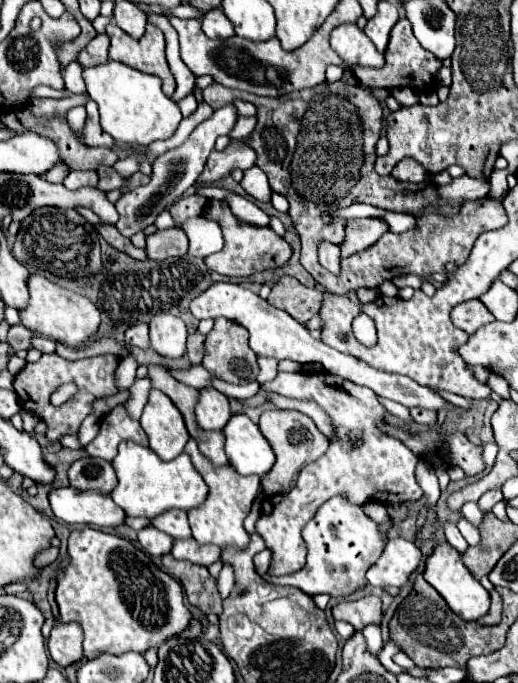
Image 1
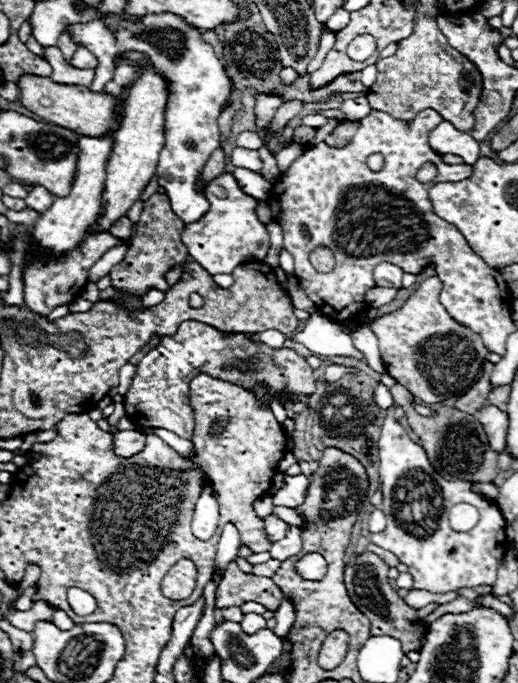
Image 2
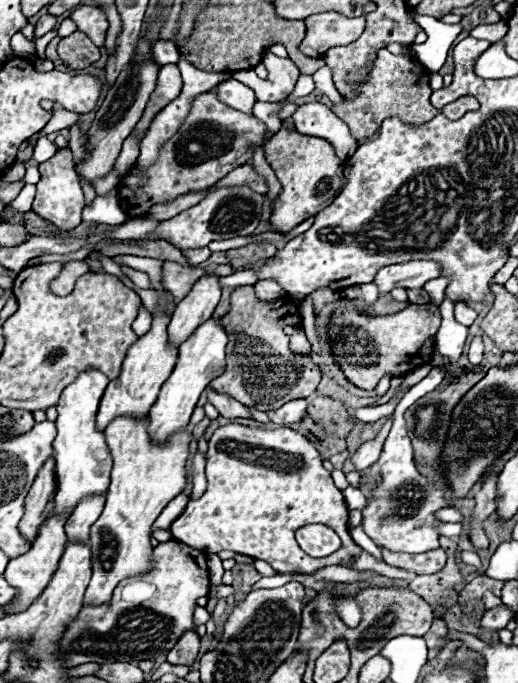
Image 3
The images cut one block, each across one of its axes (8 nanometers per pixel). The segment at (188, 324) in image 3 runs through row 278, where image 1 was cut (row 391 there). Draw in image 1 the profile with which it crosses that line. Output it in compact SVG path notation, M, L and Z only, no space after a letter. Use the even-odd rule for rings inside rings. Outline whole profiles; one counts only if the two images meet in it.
M202 388L196 402L196 420L204 430L222 430L230 418L228 398L214 388Z

